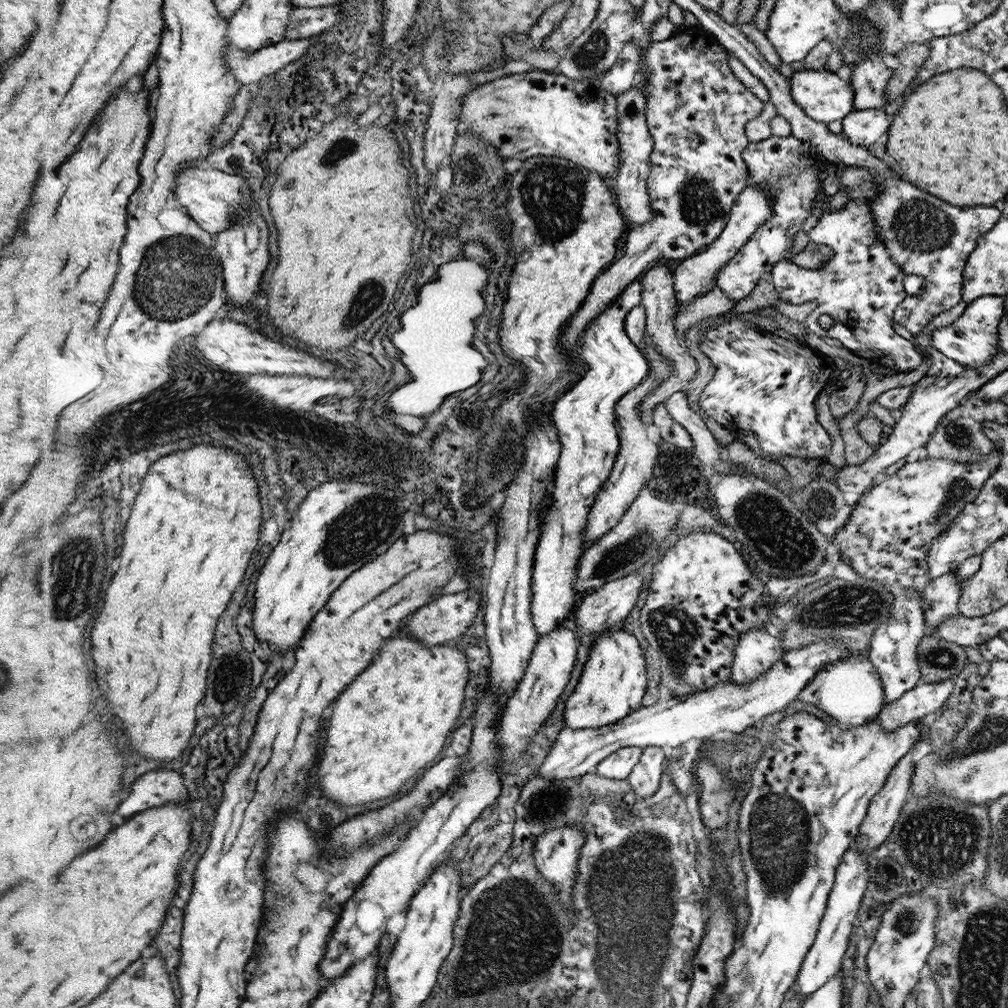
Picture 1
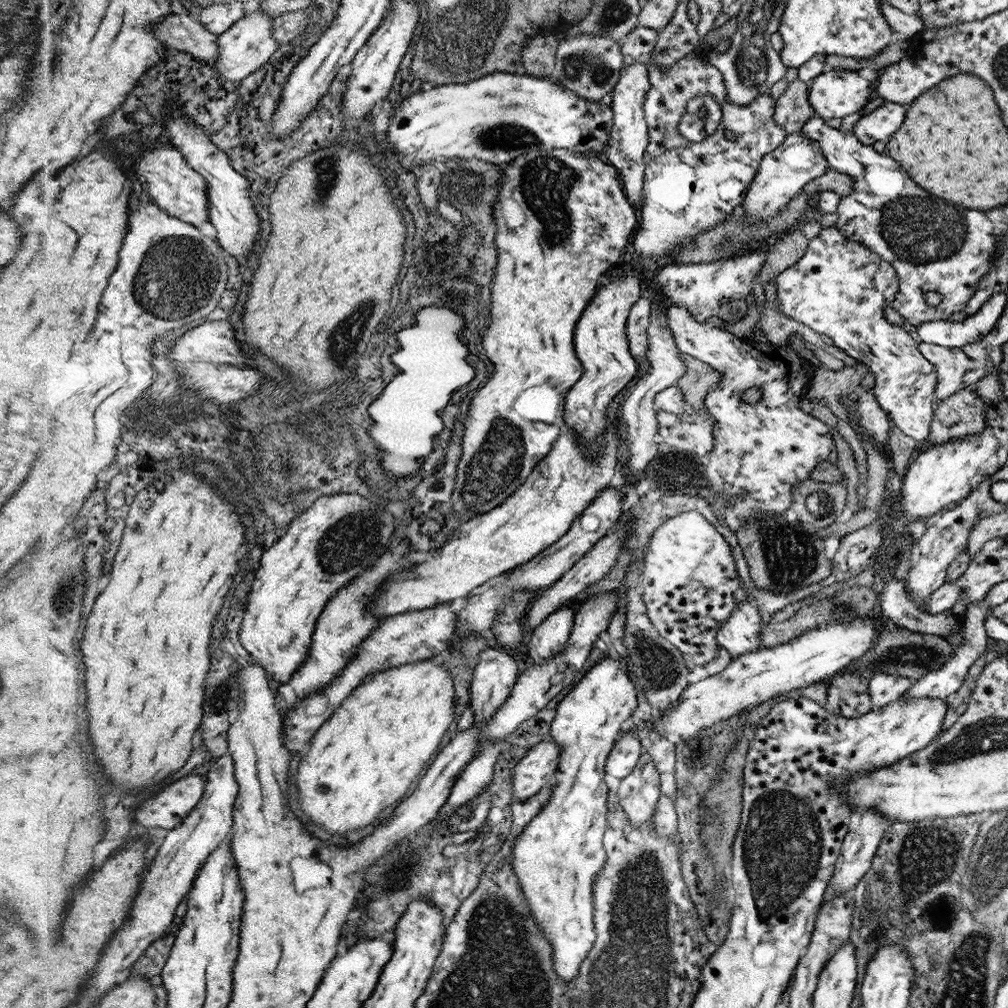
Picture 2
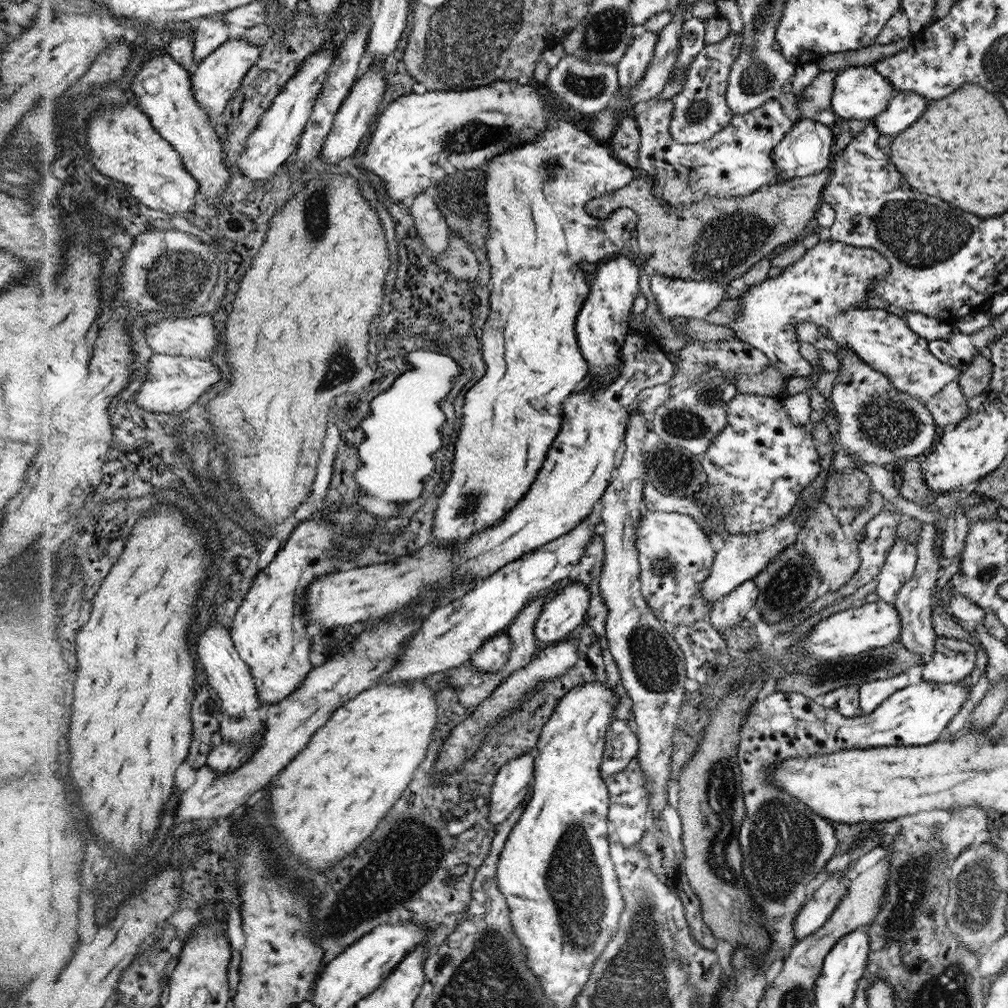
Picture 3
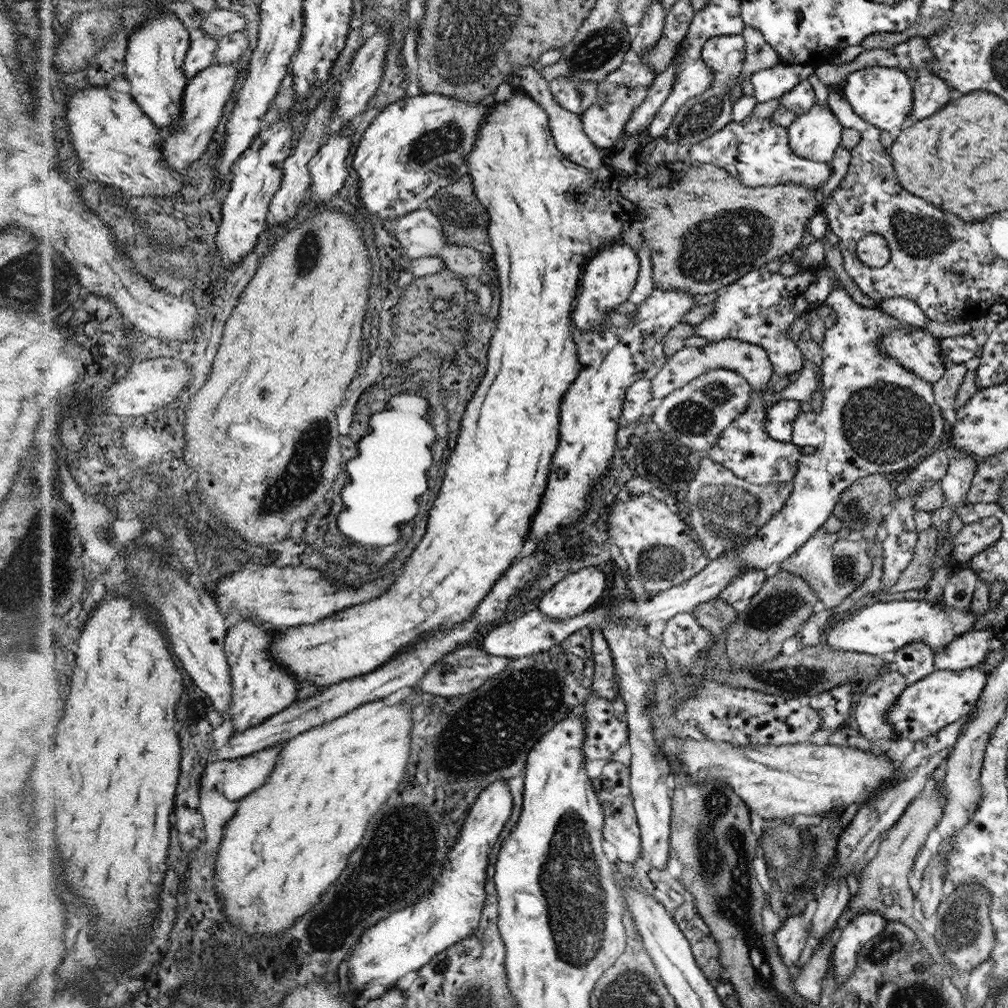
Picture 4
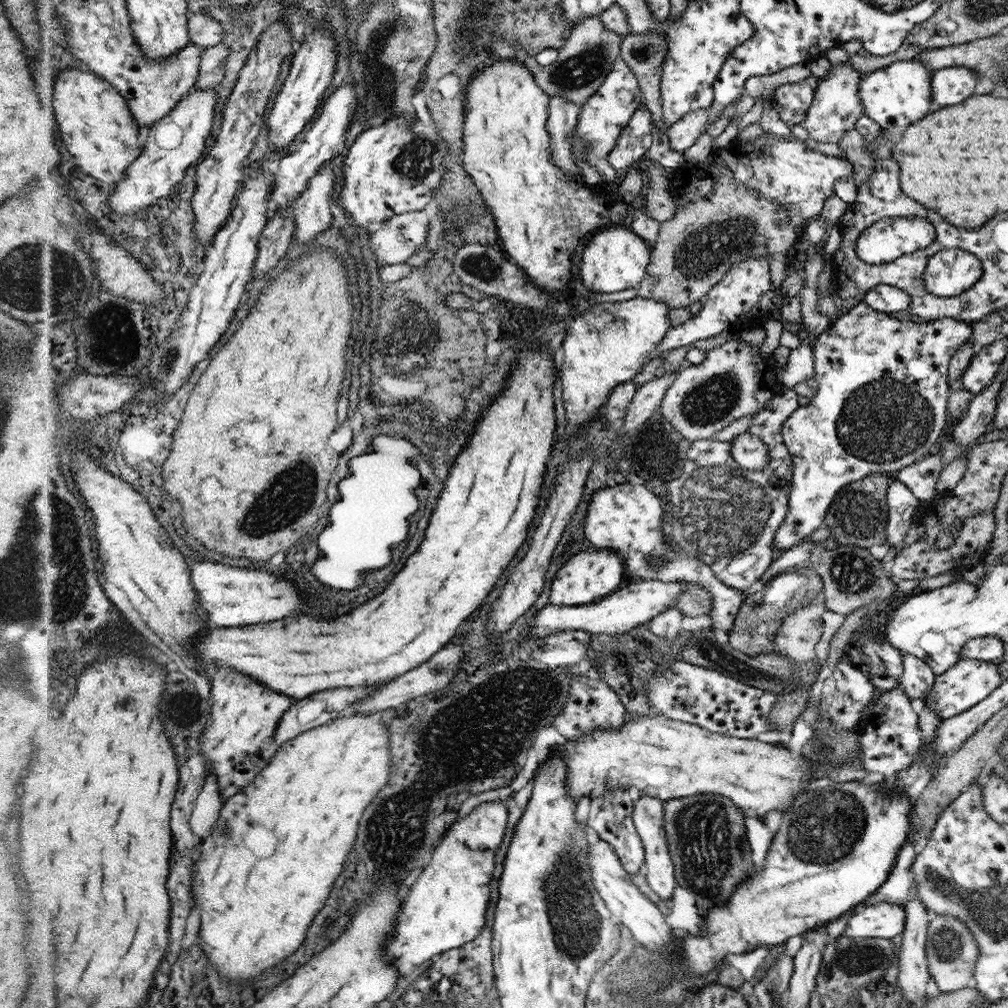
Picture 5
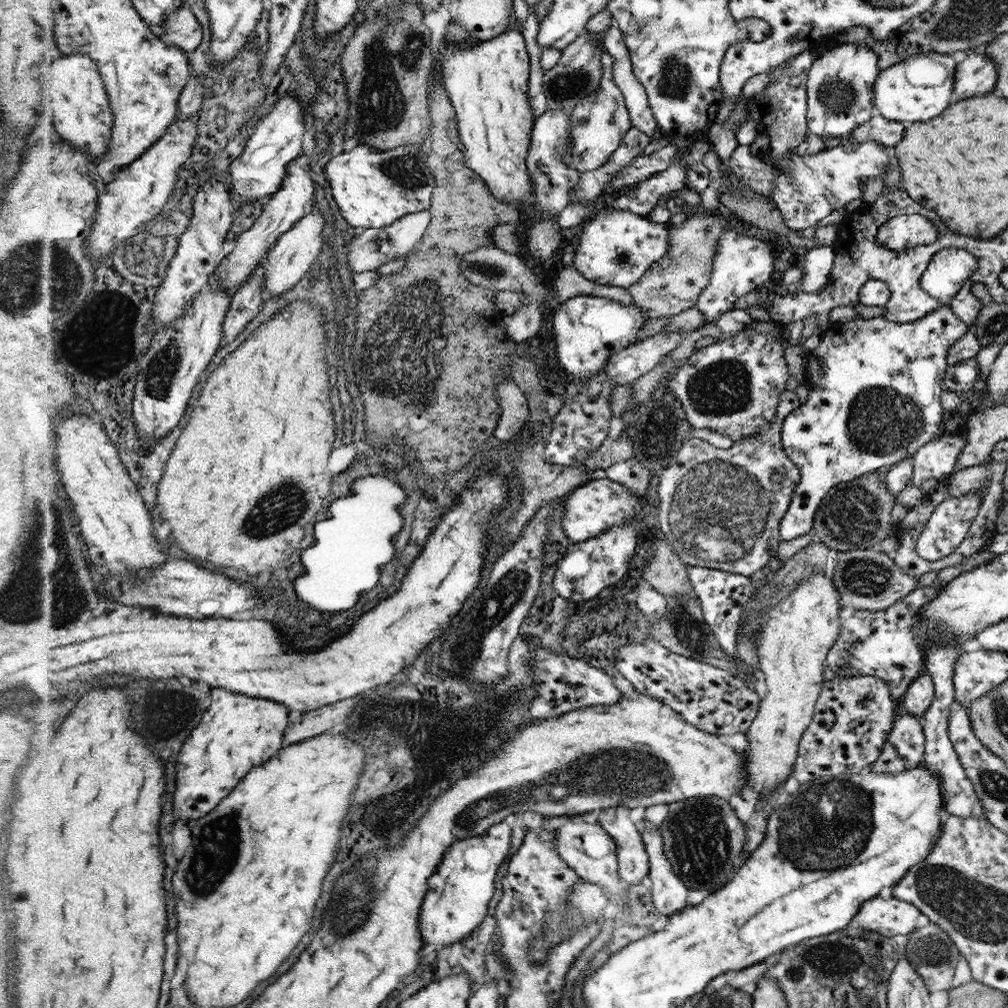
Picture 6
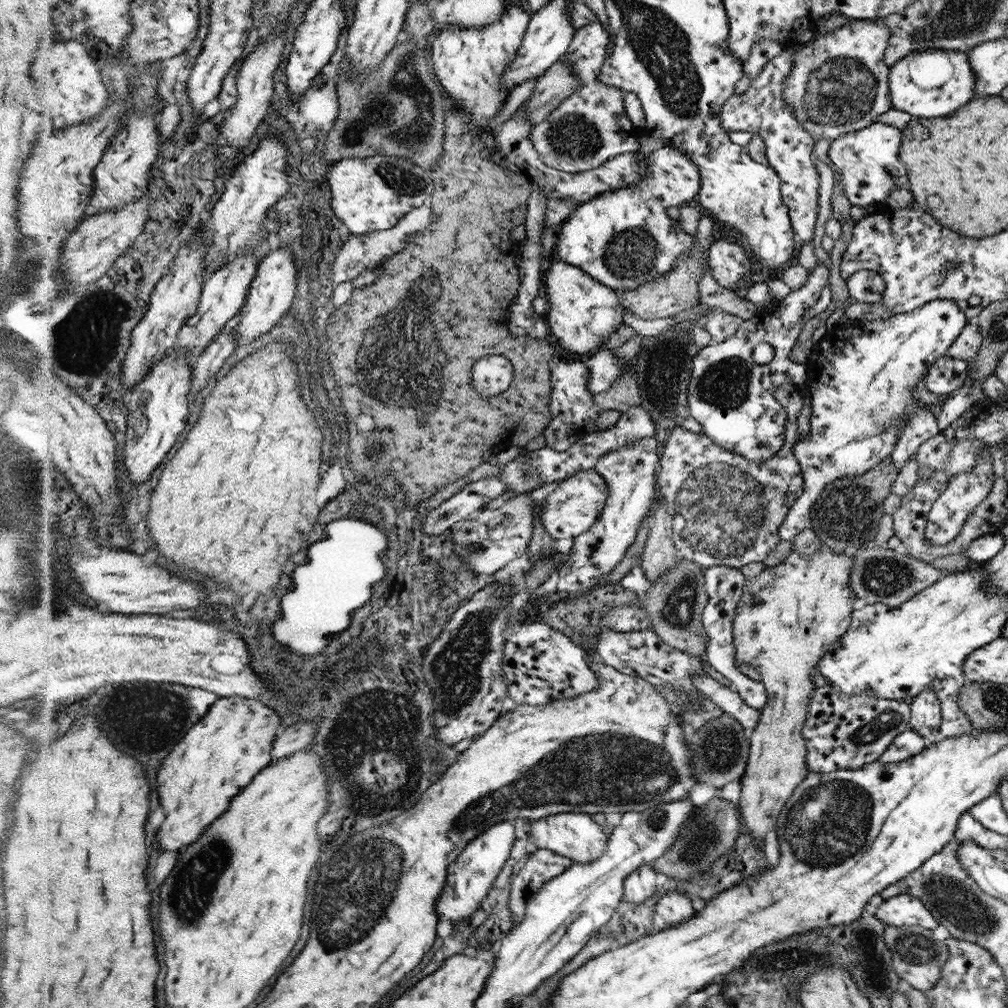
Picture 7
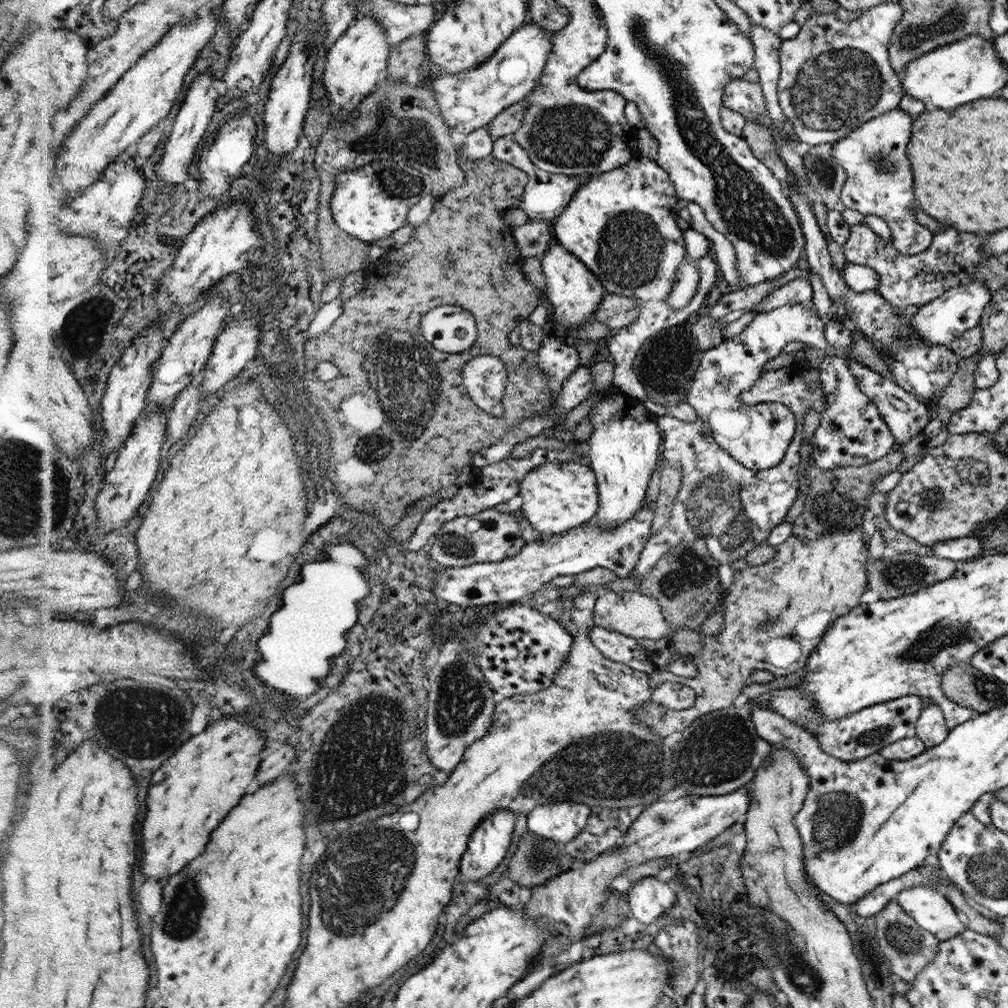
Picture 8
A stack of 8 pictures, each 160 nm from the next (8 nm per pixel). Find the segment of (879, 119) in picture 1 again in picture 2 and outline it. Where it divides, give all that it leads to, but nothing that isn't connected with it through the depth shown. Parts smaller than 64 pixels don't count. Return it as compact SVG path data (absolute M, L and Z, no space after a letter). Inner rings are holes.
M883 102L871 113L862 115L856 122L852 134L856 134L863 143L873 145L875 142L888 140L904 124L907 106L896 102Z

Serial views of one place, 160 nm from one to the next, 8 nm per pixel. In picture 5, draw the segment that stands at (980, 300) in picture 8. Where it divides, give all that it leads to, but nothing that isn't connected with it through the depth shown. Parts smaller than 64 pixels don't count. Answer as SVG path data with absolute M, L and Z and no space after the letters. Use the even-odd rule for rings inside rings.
M939 250L928 258L924 286L934 296L950 297L970 289L983 274L980 260L965 250ZM864 302L854 306L843 316L840 316L836 322L820 334L820 336L812 341L814 346L813 363L815 368L814 378L818 382L818 392L811 398L806 406L800 406L793 415L785 422L782 434L785 441L783 442L789 447L789 453L793 457L793 486L789 497L789 512L776 532L776 555L782 554L783 551L792 549L793 546L800 545L812 533L820 529L825 522L825 516L828 512L836 493L843 487L853 482L860 481L870 474L893 475L905 469L908 464L916 463L922 456L927 456L932 448L932 444L936 444L936 438L942 434L942 428L948 422L948 412L946 410L946 400L951 395L951 387L949 384L949 362L953 359L954 353L971 340L972 327L971 324L956 321L950 318L942 318L928 323L916 324L910 320L896 320L886 313L873 310Z

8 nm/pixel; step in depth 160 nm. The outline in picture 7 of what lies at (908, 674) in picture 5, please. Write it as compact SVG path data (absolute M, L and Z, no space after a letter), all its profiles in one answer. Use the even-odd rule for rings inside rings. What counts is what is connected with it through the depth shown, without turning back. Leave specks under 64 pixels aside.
M923 690L918 693L909 707L911 712L909 721L912 730L924 738L940 734L943 721L941 699L933 690Z

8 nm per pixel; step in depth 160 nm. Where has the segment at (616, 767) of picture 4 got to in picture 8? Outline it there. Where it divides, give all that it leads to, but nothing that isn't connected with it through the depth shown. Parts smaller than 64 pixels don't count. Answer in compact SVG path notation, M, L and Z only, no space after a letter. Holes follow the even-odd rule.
M644 877L629 889L632 916L644 924L650 924L667 912L676 900L675 890L656 877Z

